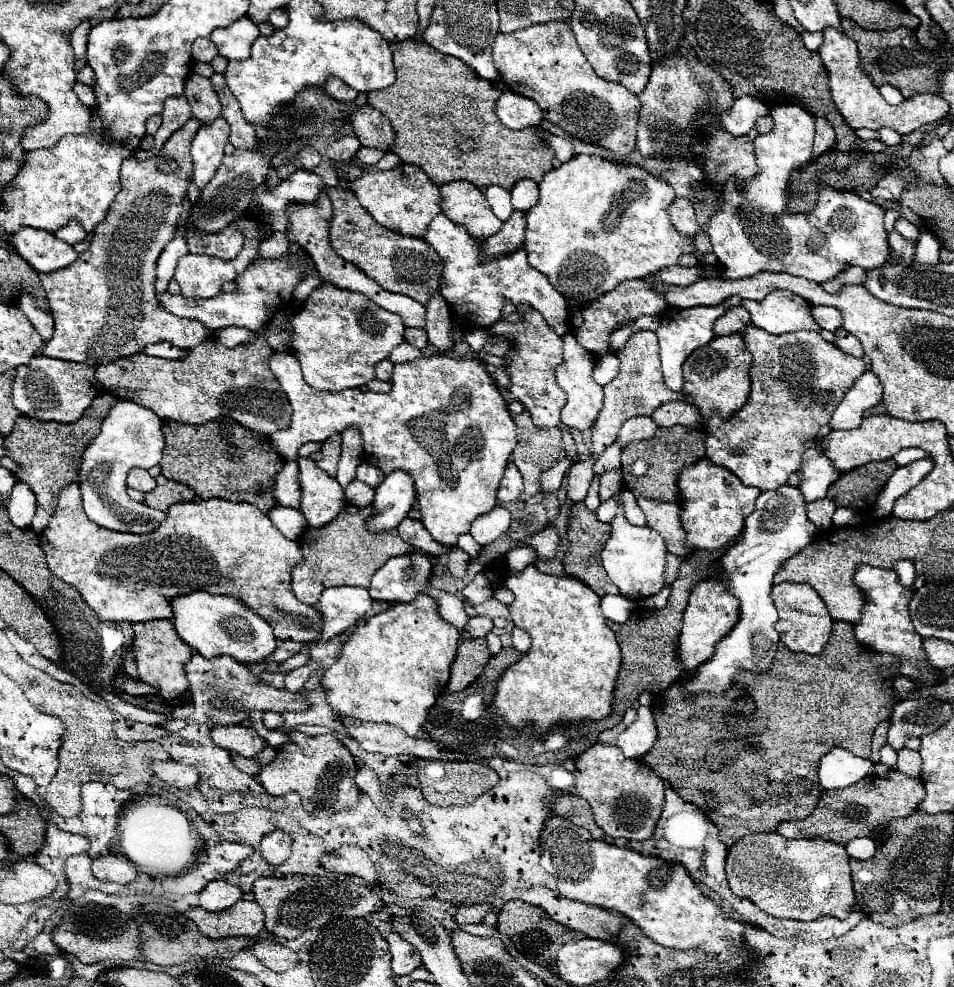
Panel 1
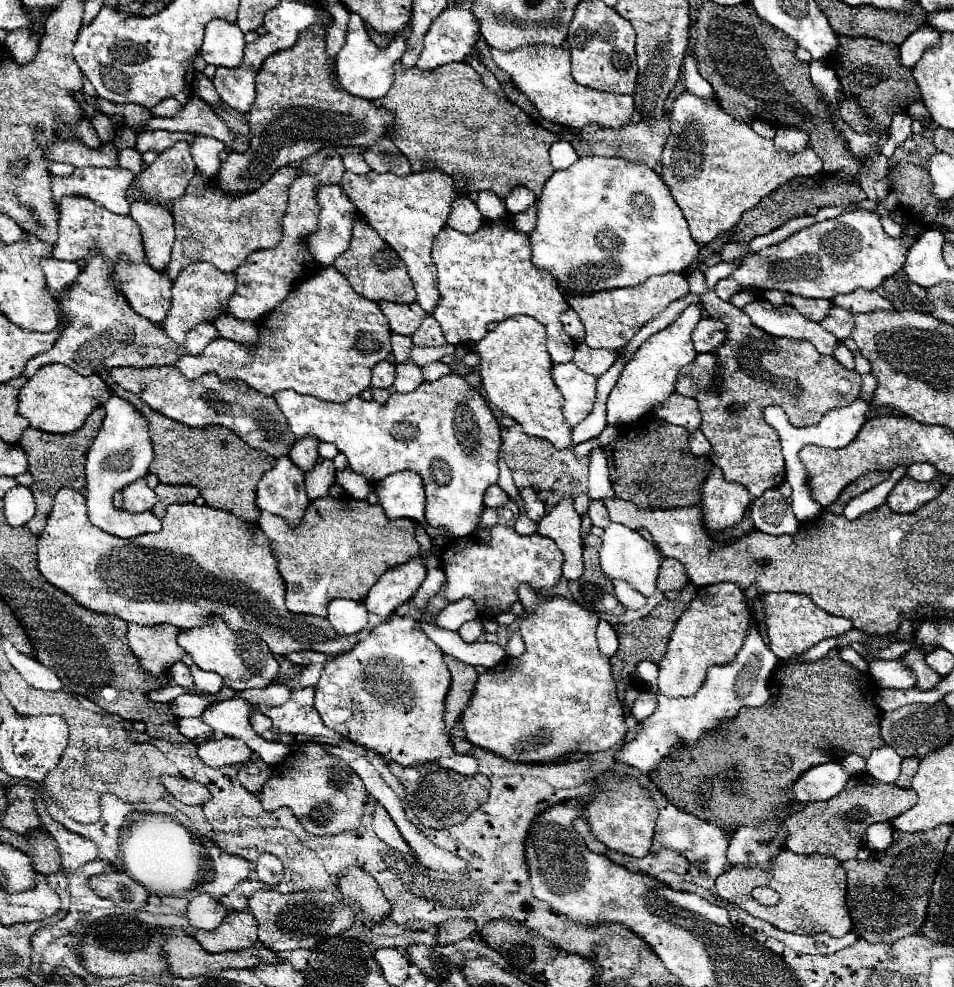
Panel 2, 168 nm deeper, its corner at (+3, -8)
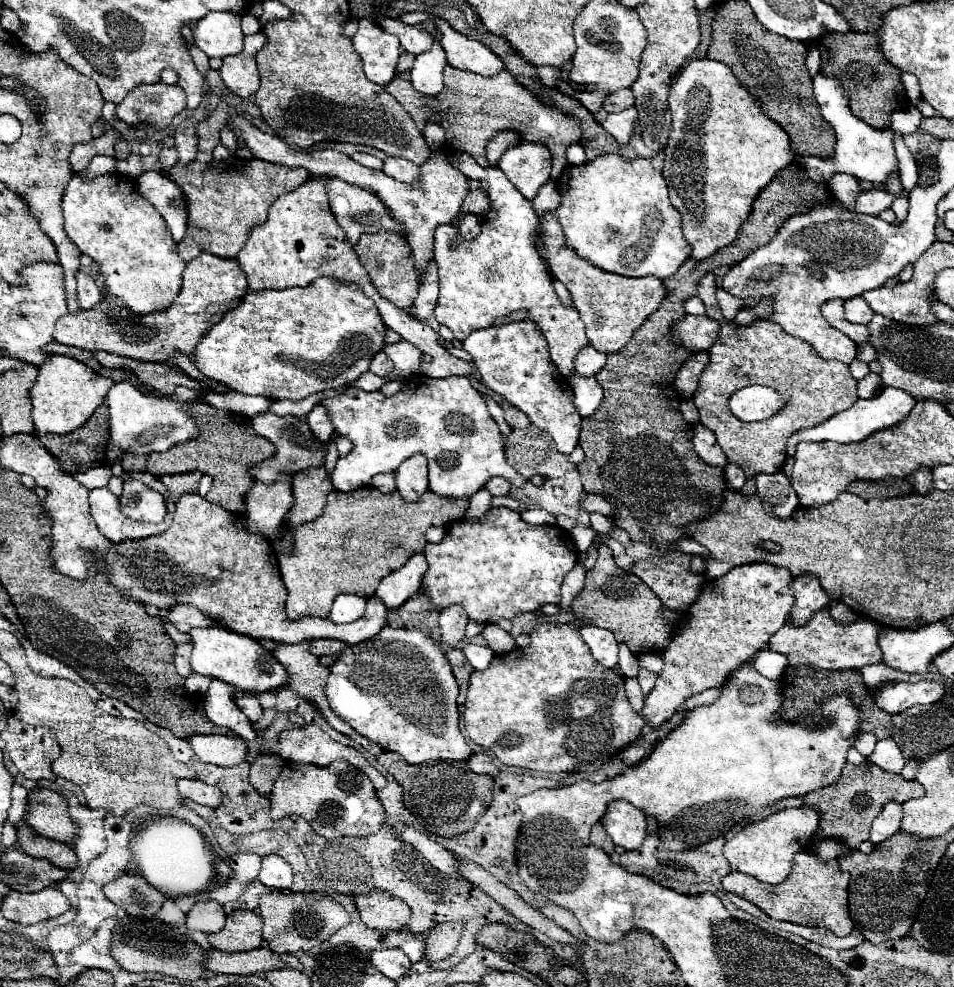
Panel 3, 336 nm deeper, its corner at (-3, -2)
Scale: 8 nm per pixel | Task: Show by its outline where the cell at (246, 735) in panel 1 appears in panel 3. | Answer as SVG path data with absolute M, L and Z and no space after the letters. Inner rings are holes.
M193 735L187 741L203 763L233 767L247 759L247 745L237 735Z

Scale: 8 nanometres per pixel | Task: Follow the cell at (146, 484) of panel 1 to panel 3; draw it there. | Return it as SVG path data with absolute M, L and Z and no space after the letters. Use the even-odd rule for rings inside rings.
M127 479L123 483L119 507L125 517L139 523L159 523L167 515L163 495L135 479Z

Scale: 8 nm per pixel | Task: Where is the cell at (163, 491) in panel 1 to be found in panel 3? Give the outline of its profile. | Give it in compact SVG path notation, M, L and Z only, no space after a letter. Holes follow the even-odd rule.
M191 471L191 473L163 475L161 483L167 487L169 499L177 501L183 493L195 493L197 485L199 485L199 479L201 479L201 473L199 471Z

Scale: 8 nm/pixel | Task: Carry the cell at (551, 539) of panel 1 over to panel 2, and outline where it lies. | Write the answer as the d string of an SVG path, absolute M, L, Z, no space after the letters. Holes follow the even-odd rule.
M493 525L491 539L479 543L473 537L449 539L441 549L441 565L447 575L445 595L449 601L459 601L463 597L473 597L481 617L495 617L509 611L515 601L515 589L521 583L531 585L537 591L553 587L561 577L563 553L555 541L543 535L519 535L513 527Z

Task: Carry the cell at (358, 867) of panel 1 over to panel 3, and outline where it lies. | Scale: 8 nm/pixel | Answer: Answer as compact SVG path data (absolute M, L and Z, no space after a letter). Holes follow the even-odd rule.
M385 891L355 895L355 905L357 905L361 921L369 929L399 931L411 919L411 909L407 907L407 903Z

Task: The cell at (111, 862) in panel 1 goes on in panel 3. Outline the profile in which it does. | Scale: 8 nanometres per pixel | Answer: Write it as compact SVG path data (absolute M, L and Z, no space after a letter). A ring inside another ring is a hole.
M121 875L103 887L109 901L123 907L127 915L151 919L161 909L165 895L153 889L141 875Z

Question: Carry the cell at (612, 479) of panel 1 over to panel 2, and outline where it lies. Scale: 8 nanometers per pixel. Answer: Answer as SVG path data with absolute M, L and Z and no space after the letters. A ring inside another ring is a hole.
M593 499L591 505L589 505L589 517L593 521L593 525L597 527L607 527L611 521L609 521L609 513L607 513L607 507L601 499Z

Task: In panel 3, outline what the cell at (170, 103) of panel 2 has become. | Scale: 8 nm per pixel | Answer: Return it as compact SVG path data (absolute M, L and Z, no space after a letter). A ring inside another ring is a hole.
M141 83L117 105L117 117L133 125L151 125L155 129L167 129L177 113L187 107L185 93L179 85L165 83Z

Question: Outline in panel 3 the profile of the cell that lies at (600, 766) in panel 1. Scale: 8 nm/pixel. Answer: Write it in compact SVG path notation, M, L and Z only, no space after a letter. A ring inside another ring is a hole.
M613 801L601 823L613 843L625 851L641 847L641 841L647 837L647 817L627 801Z

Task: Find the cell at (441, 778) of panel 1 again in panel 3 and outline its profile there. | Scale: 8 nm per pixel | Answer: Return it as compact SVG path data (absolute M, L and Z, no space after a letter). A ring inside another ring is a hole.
M383 751L377 761L403 787L405 807L433 835L455 837L469 831L491 803L493 777L473 773L465 761L433 761L423 765L407 765L397 753L391 751Z

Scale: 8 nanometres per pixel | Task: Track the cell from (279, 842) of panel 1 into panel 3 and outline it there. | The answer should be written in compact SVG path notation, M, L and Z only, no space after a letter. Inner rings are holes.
M267 855L263 857L263 865L257 879L271 889L289 889L293 883L293 871L289 863L279 855Z

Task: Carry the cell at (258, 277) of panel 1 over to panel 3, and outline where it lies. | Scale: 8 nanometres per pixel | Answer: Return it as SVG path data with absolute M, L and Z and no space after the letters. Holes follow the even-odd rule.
M73 173L63 195L63 219L67 237L79 247L83 255L89 255L97 263L97 273L105 291L113 295L121 307L145 315L167 309L175 301L181 289L185 261L177 255L177 243L173 241L163 217L145 197L139 195L137 179L125 177L121 173L83 179L79 173Z

